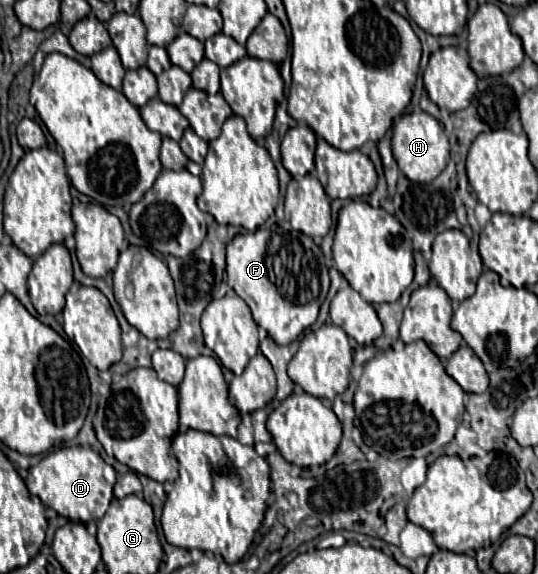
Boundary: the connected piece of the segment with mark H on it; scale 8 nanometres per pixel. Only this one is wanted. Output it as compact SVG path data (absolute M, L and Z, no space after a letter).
M427 112L417 114L403 114L393 124L393 138L391 138L393 156L399 164L399 170L411 178L411 182L431 182L443 172L443 166L449 162L449 142L439 126L439 122L429 116Z

